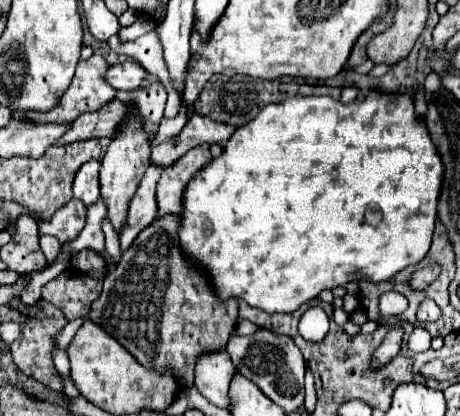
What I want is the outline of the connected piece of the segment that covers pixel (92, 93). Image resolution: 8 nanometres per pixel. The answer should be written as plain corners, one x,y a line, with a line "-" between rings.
94,53
88,61
80,61
72,85
60,99
54,111
46,115
30,115
36,123
68,123
80,117
82,113
98,111
112,99
116,99
116,89
104,81
104,71
108,63
96,61
100,53

